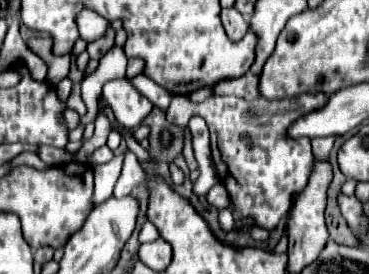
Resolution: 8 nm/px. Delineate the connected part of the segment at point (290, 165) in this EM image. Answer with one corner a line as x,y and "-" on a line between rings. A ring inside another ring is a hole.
301,94
299,98
285,98
283,102
267,98
247,102
237,96
217,96
207,98
201,104
195,104
185,96
173,96
167,108
167,120
185,128
193,114
205,118
211,132
211,158
217,162
217,176
231,196
235,220
253,216
257,224
273,230
279,220
287,216
291,194
307,186
311,162
315,160
307,138
285,138
287,126
301,114
317,110
325,102
327,94

